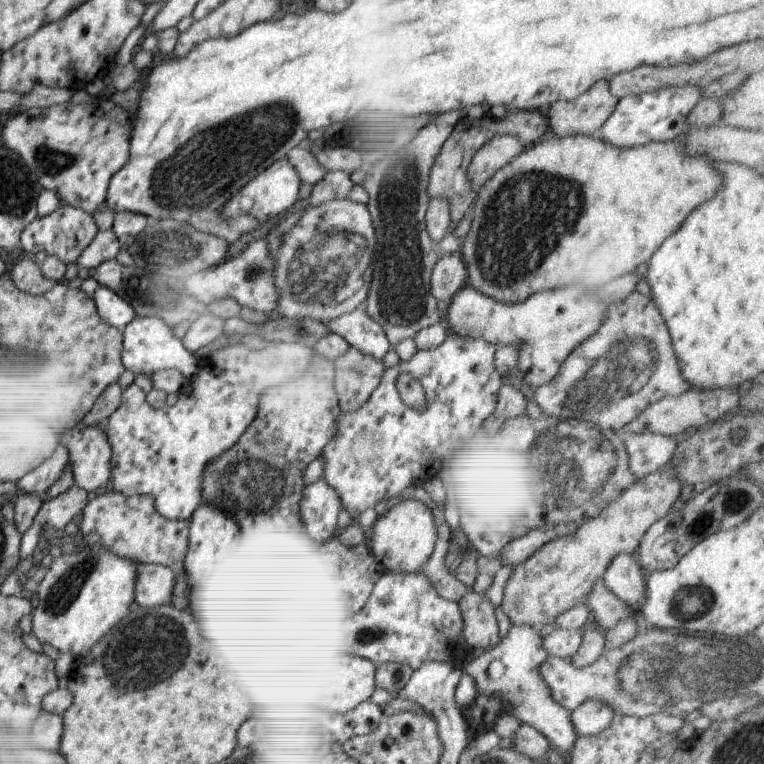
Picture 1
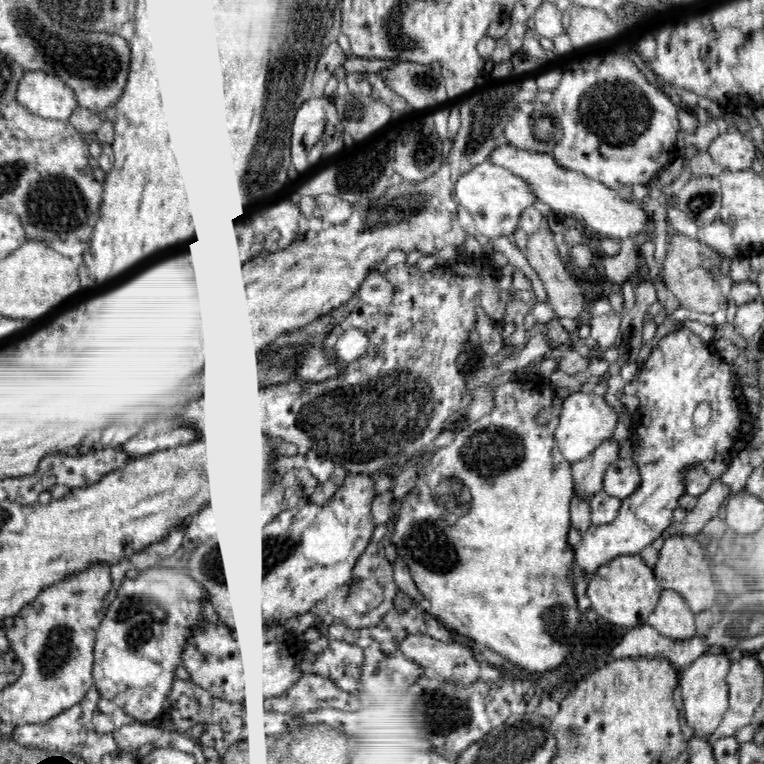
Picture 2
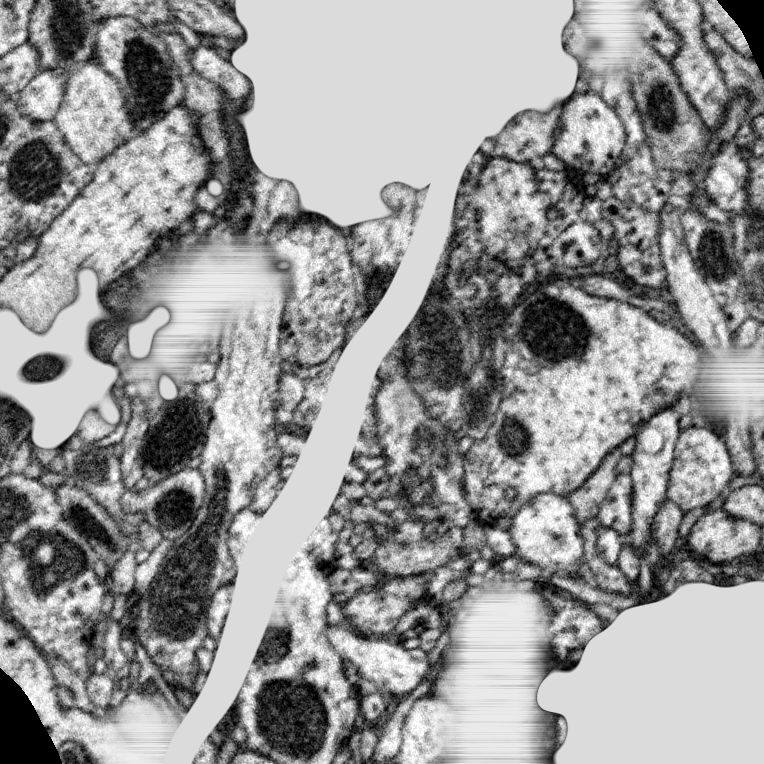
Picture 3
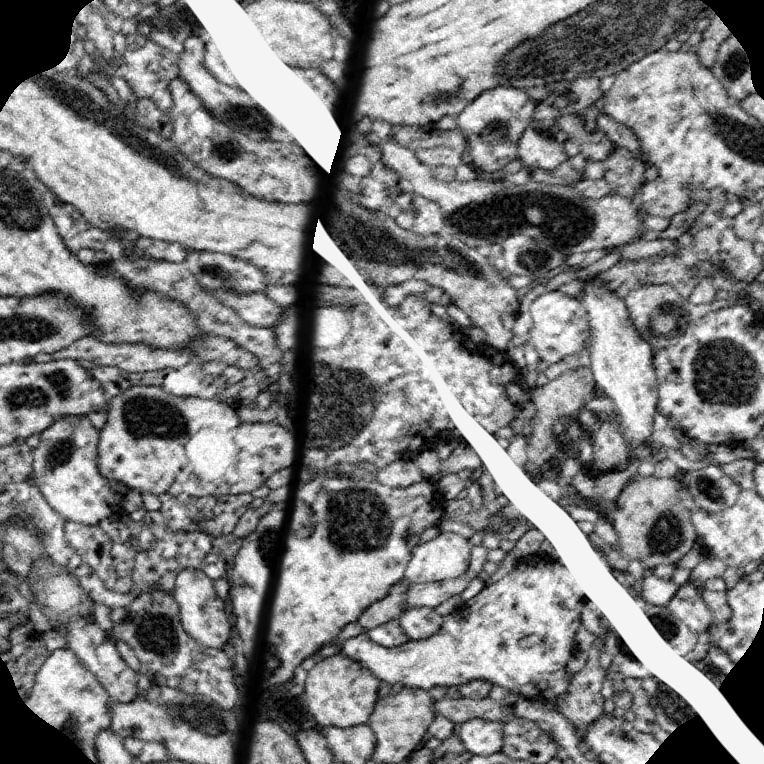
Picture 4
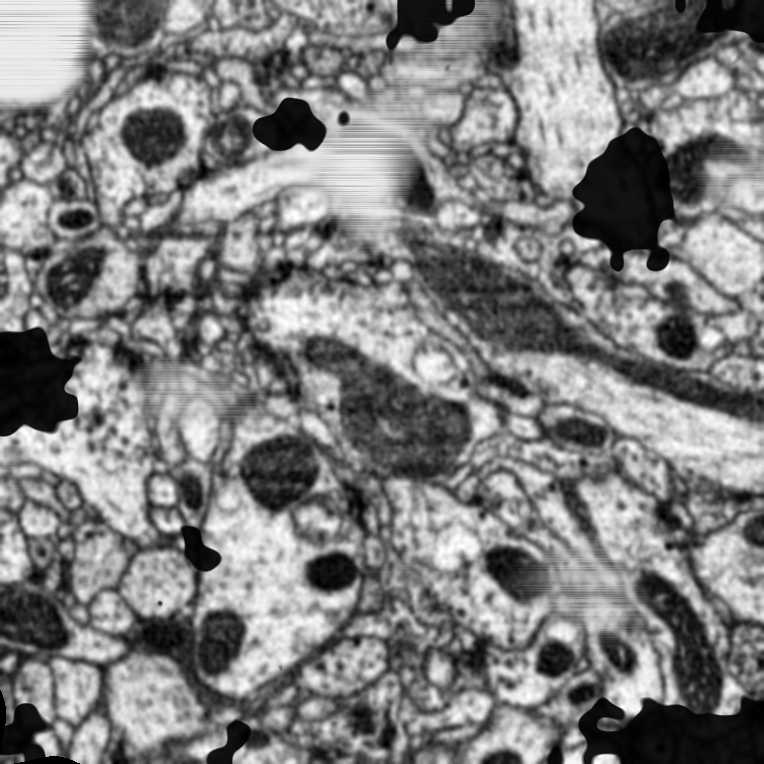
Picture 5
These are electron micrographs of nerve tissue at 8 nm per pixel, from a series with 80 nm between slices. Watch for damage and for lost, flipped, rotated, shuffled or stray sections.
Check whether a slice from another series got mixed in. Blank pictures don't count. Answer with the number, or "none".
1

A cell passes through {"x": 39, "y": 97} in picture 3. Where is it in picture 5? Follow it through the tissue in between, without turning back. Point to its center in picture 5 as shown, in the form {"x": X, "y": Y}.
{"x": 752, "y": 195}

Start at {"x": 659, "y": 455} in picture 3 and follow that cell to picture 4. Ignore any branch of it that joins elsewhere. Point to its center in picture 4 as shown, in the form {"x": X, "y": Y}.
{"x": 517, "y": 633}

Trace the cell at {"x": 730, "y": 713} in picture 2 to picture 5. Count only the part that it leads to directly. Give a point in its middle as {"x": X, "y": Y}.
{"x": 32, "y": 684}

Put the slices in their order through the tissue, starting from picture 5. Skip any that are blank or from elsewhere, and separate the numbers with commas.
5, 4, 2, 3

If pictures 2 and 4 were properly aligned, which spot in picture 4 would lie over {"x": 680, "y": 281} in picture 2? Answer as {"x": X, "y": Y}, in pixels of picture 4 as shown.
{"x": 632, "y": 518}

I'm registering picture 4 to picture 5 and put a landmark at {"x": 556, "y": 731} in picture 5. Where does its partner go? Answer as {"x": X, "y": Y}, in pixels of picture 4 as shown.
{"x": 4, "y": 495}

